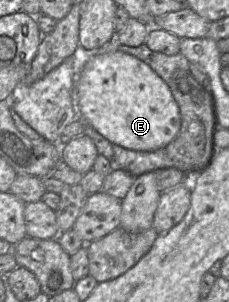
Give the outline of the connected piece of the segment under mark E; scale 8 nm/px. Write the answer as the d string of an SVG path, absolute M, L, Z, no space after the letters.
M117 50L91 58L78 78L78 93L83 120L112 144L155 151L166 147L179 132L180 110L169 86L133 55Z

